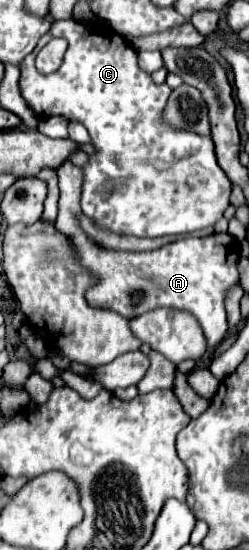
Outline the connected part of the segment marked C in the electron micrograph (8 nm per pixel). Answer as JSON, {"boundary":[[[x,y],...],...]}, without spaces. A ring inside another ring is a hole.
{"boundary":[[[68,19],[68,21],[54,21],[50,31],[38,41],[36,49],[26,55],[26,59],[20,63],[20,95],[24,97],[24,101],[28,103],[28,107],[32,111],[36,111],[36,115],[40,117],[52,117],[52,115],[62,115],[70,121],[80,121],[90,137],[92,137],[92,143],[94,147],[98,149],[96,155],[90,157],[88,165],[82,167],[84,169],[84,187],[82,187],[82,213],[90,219],[94,219],[100,227],[104,229],[110,229],[110,231],[116,231],[116,233],[122,233],[122,235],[136,235],[136,237],[162,237],[162,235],[178,235],[178,233],[190,233],[190,231],[196,231],[196,229],[204,229],[204,227],[210,227],[214,225],[222,215],[224,211],[230,207],[230,193],[232,193],[232,183],[230,179],[226,177],[226,173],[220,169],[218,161],[216,161],[216,155],[214,155],[214,143],[210,137],[200,137],[200,135],[194,135],[194,133],[188,133],[188,131],[174,131],[170,127],[166,127],[162,121],[160,121],[160,115],[162,115],[162,107],[166,105],[166,99],[170,95],[170,87],[168,85],[156,85],[150,77],[150,73],[142,71],[136,63],[136,51],[124,41],[124,37],[120,37],[114,29],[110,29],[108,25],[100,25],[100,23],[80,23],[80,21],[74,21],[74,19]],[[54,37],[62,37],[68,41],[68,49],[66,49],[66,55],[64,55],[64,61],[60,65],[58,71],[54,73],[48,73],[48,75],[42,75],[36,71],[34,67],[34,59],[38,55],[38,51]]]}

